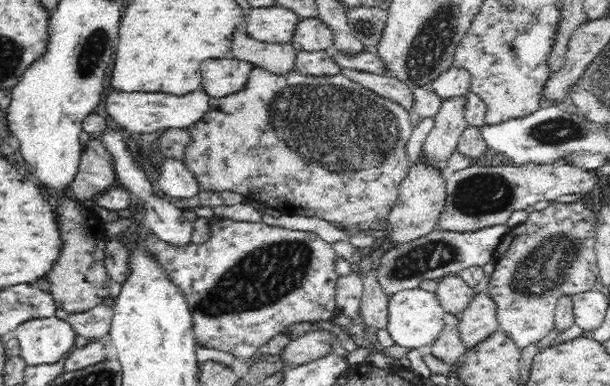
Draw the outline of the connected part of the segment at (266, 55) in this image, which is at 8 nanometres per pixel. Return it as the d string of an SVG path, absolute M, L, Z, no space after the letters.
M236 31L229 56L284 75L296 70L297 52L290 43L262 43Z

